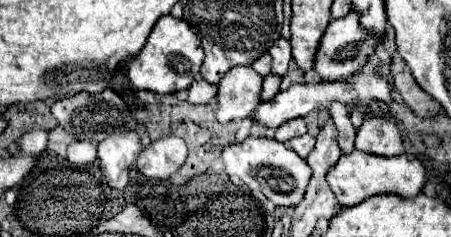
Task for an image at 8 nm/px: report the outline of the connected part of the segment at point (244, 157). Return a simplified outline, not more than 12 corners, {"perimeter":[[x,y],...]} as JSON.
{"perimeter":[[247,137],[223,151],[229,177],[277,207],[299,203],[311,175],[289,145]]}

